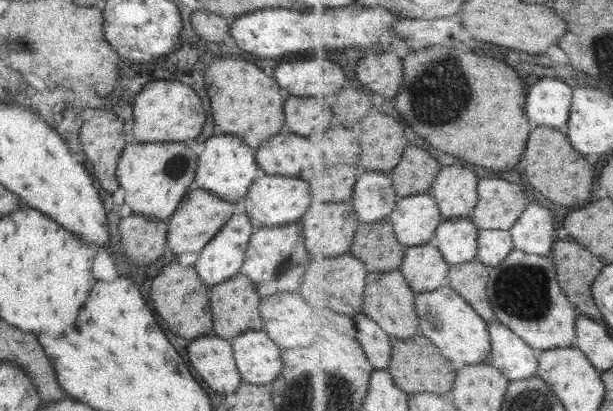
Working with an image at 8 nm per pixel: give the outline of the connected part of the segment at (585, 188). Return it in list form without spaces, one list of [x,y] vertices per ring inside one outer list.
[[[539,127],[529,137],[529,147],[525,151],[525,175],[533,187],[537,187],[545,197],[561,205],[579,205],[591,199],[591,189],[597,177],[595,167],[585,155],[575,151],[565,133],[553,127]]]

